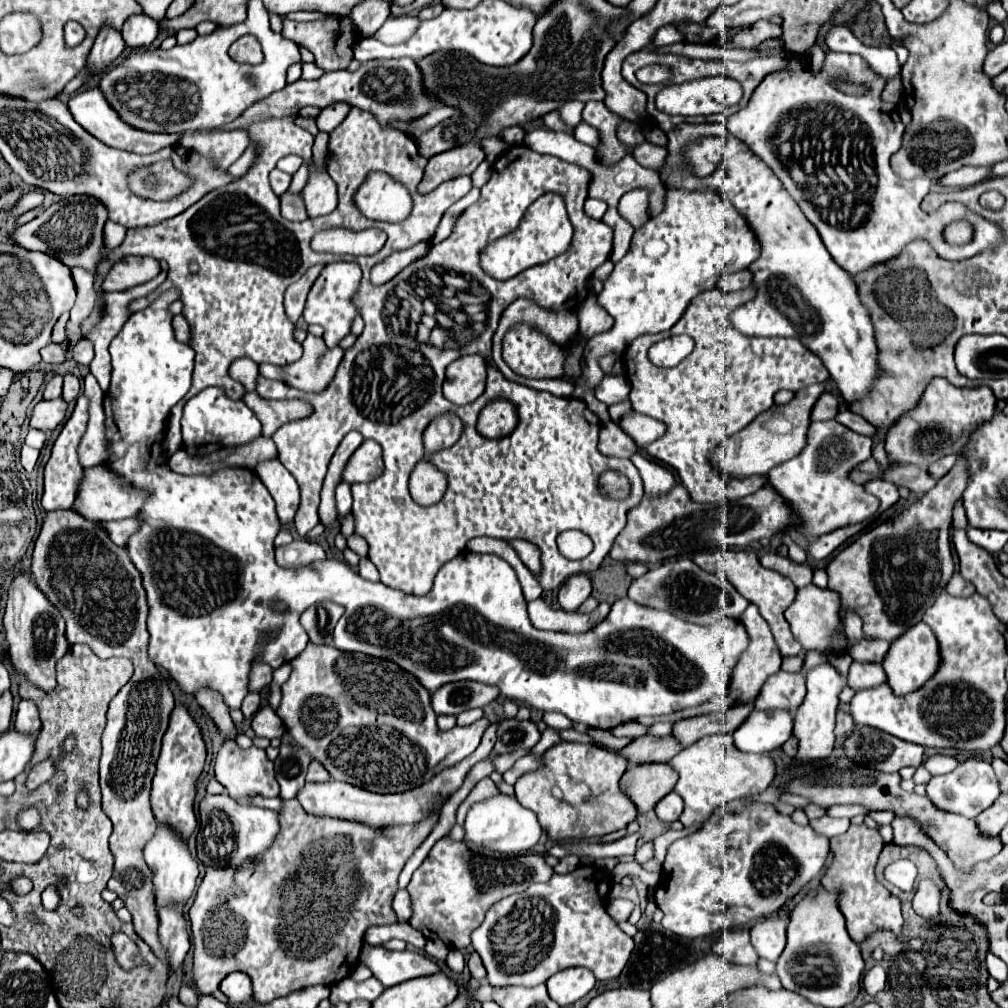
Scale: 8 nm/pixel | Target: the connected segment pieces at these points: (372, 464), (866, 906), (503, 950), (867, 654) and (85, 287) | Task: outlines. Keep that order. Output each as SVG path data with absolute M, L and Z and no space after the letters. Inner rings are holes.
M365 440L349 458L341 482L355 484L355 482L371 482L383 472L383 458L381 458L381 470L379 470L379 458L381 458L381 446L375 440Z
M865 824L851 826L845 834L831 838L833 864L827 868L821 884L829 892L839 890L839 908L847 920L847 932L855 942L861 942L861 938L867 938L877 930L891 930L899 938L905 938L901 934L901 926L903 926L901 900L893 896L887 888L883 888L875 880L875 872L873 872L883 846L885 842L879 836L879 832L867 828Z
M579 866L569 874L553 874L545 884L531 884L523 894L513 894L499 900L471 936L473 948L487 968L487 982L491 986L537 986L545 984L559 970L573 966L589 968L595 972L597 980L617 978L633 952L633 938L621 932L613 918L605 912L611 890L609 880L609 874L603 874L603 870L595 866Z
M863 638L857 646L851 648L851 658L857 662L881 664L885 660L887 650L889 650L889 642L867 642L867 638Z
M81 268L71 270L73 282L77 286L77 302L71 308L71 322L81 326L83 318L87 318L89 314L93 314L93 310L97 308L97 290L94 286L94 275L92 272L85 272Z

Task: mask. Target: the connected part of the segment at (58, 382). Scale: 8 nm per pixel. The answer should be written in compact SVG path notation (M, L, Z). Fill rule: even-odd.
M53 376L49 382L47 382L47 386L45 386L45 390L43 390L43 398L45 400L55 400L55 398L61 398L61 388L63 388L63 376Z

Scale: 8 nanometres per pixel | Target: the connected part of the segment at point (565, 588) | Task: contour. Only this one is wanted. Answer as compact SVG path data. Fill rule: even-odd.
M579 574L579 576L571 576L561 588L559 588L559 594L557 594L557 602L559 602L559 608L565 610L565 612L575 612L591 594L591 580L585 576L585 574Z

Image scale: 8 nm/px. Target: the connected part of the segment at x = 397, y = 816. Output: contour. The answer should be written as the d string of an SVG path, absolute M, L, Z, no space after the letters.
M493 722L485 730L479 748L471 756L467 756L463 762L455 764L453 768L443 770L443 774L437 774L431 782L427 782L423 786L417 786L415 790L409 790L409 792L403 792L403 794L373 794L373 792L367 792L363 788L351 786L347 782L329 780L329 782L323 782L323 784L305 784L303 790L297 794L297 800L301 802L301 806L309 814L365 822L365 824L375 826L375 828L395 826L395 824L415 824L415 822L423 820L431 810L441 808L441 804L463 784L463 778L467 776L467 772L477 762L485 760L491 754L493 744L495 744L495 738L497 738L497 728L499 728L499 722Z

